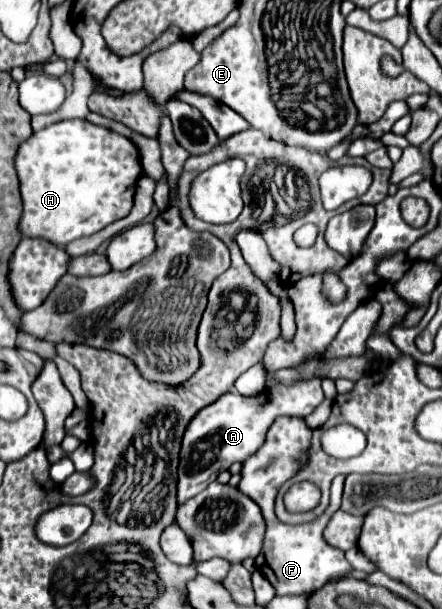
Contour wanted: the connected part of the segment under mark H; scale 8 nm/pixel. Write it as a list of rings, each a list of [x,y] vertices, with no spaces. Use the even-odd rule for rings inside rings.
[[[78,118],[56,122],[40,132],[34,132],[26,142],[22,142],[16,156],[16,170],[20,178],[20,194],[24,200],[20,232],[30,238],[50,240],[58,246],[66,246],[76,238],[96,234],[108,224],[128,216],[134,206],[138,178],[142,174],[140,152],[130,138]]]

